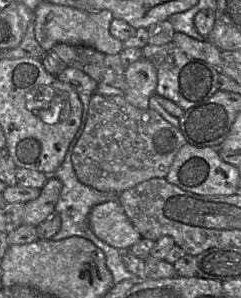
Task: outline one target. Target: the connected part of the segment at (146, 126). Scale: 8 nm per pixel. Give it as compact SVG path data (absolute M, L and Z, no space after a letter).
M91 96L85 128L72 152L72 163L78 180L101 192L121 193L152 178L165 178L180 148L187 143L180 128L174 127L158 112L139 109L127 102L125 96Z

